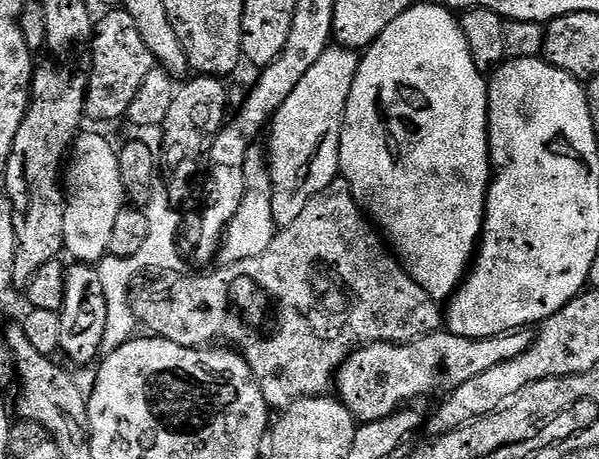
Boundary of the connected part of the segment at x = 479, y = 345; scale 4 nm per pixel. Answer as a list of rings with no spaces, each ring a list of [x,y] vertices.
[[[442,329],[414,339],[412,343],[368,343],[365,347],[358,347],[338,369],[335,376],[335,391],[345,408],[353,414],[354,420],[361,423],[379,421],[412,404],[409,403],[412,399],[429,399],[432,395],[448,396],[450,392],[459,389],[459,385],[467,385],[471,377],[479,377],[479,373],[487,373],[487,369],[493,368],[494,365],[503,365],[503,361],[515,361],[519,353],[527,353],[534,338],[534,332],[529,329],[508,331],[482,339],[459,337]]]

